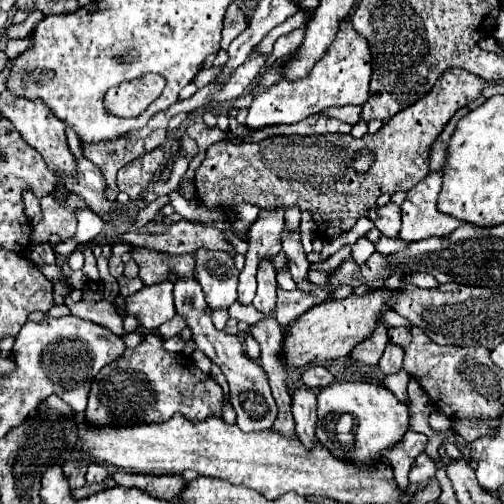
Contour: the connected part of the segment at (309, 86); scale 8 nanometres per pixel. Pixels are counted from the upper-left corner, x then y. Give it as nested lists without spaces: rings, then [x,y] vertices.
[[[343,19],[339,31],[325,51],[325,57],[313,65],[313,69],[303,77],[303,81],[289,81],[281,75],[279,83],[267,91],[253,93],[253,103],[247,115],[247,127],[267,127],[269,123],[299,123],[309,115],[315,115],[327,107],[335,105],[363,105],[369,99],[369,79],[371,79],[371,49],[365,37],[361,37],[349,19]]]

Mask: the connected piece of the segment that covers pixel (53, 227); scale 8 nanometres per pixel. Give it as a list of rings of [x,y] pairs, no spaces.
[[[45,195],[39,199],[39,205],[43,211],[43,219],[33,227],[31,239],[35,243],[47,241],[51,233],[55,233],[63,239],[73,237],[75,227],[77,227],[77,217],[73,215],[74,211],[79,208],[88,208],[86,202],[79,195],[69,195],[69,199],[63,203],[59,203],[51,195]]]

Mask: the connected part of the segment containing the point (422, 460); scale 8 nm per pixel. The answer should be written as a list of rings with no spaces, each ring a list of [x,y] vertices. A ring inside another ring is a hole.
[[[421,453],[421,455],[415,459],[413,467],[411,467],[409,481],[415,483],[415,485],[419,485],[419,487],[425,487],[425,483],[427,483],[431,477],[435,477],[435,471],[437,471],[437,465],[433,463],[433,459],[427,457],[425,453]]]

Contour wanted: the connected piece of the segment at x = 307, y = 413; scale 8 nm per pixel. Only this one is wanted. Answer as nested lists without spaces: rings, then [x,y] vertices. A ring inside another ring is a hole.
[[[297,387],[291,395],[291,413],[295,419],[295,431],[305,447],[313,447],[317,441],[315,425],[317,425],[317,399],[315,391],[309,387]]]

